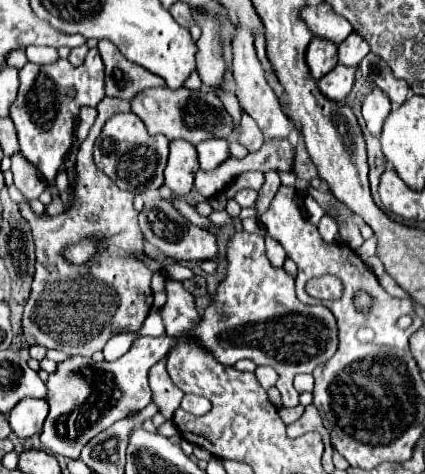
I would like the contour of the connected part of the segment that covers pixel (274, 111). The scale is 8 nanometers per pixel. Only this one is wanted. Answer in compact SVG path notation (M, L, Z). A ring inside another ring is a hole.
M236 26L236 32L232 36L232 50L234 50L232 70L234 70L234 80L236 80L236 98L242 106L242 110L248 112L256 120L258 128L262 130L262 134L266 138L288 138L288 134L296 126L292 124L292 120L288 120L288 116L284 116L278 96L274 94L272 86L266 80L266 72L256 56L256 50L254 50L254 36L248 30Z

